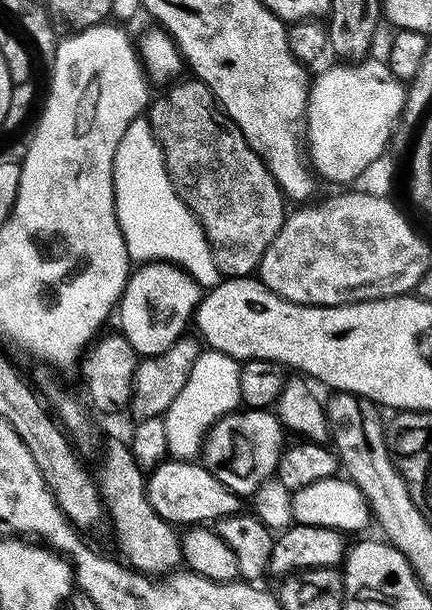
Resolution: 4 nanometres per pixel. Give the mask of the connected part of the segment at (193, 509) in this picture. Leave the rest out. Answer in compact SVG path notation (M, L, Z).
M173 457L165 458L146 475L148 484L148 500L158 513L170 524L208 525L217 519L225 519L228 515L241 514L241 496L232 492L200 461L189 461Z

